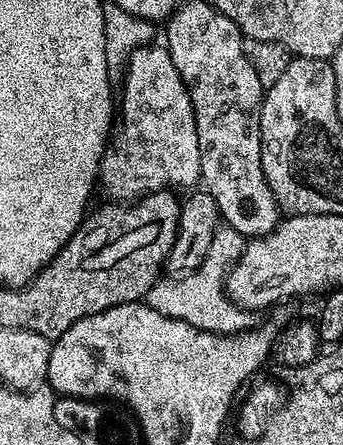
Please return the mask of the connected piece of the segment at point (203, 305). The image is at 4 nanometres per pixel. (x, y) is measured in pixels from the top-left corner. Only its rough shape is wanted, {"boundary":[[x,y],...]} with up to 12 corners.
{"boundary":[[220,225],[191,275],[162,277],[145,306],[217,335],[255,326],[226,276],[247,240]]}

